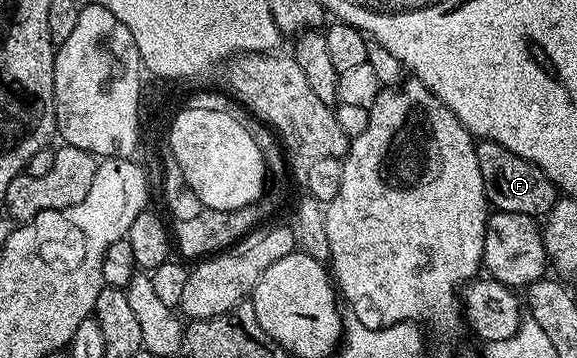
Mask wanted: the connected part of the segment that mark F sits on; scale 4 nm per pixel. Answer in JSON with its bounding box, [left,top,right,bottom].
[477,141,558,219]

